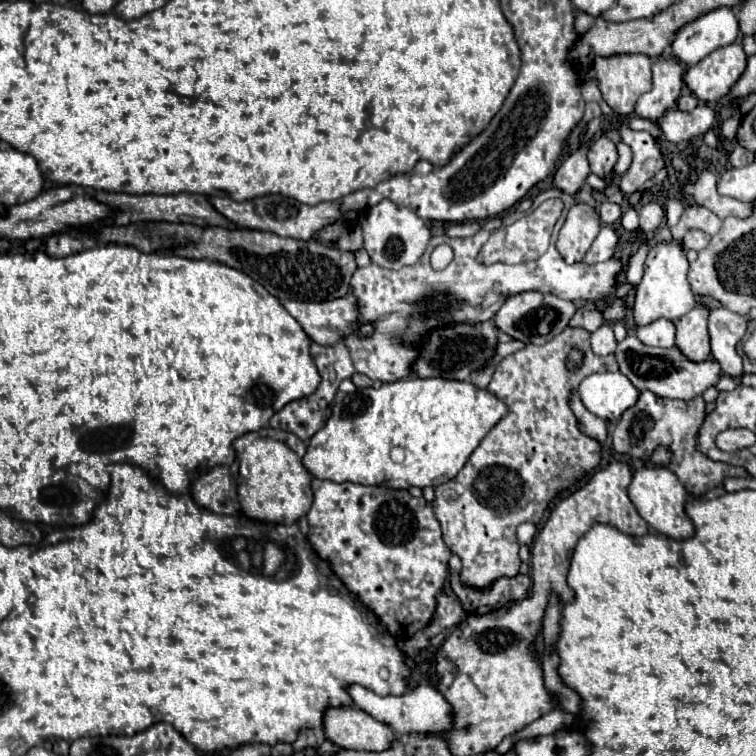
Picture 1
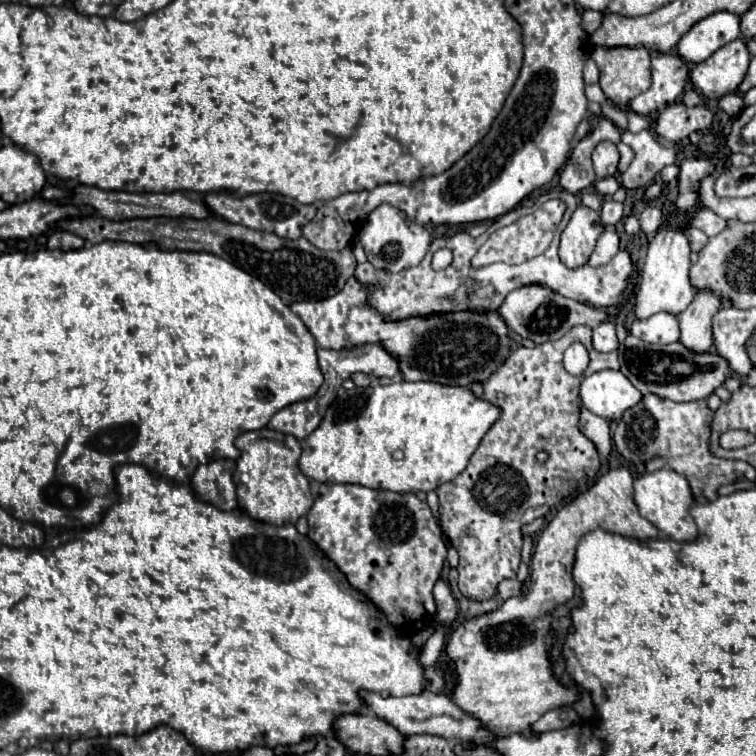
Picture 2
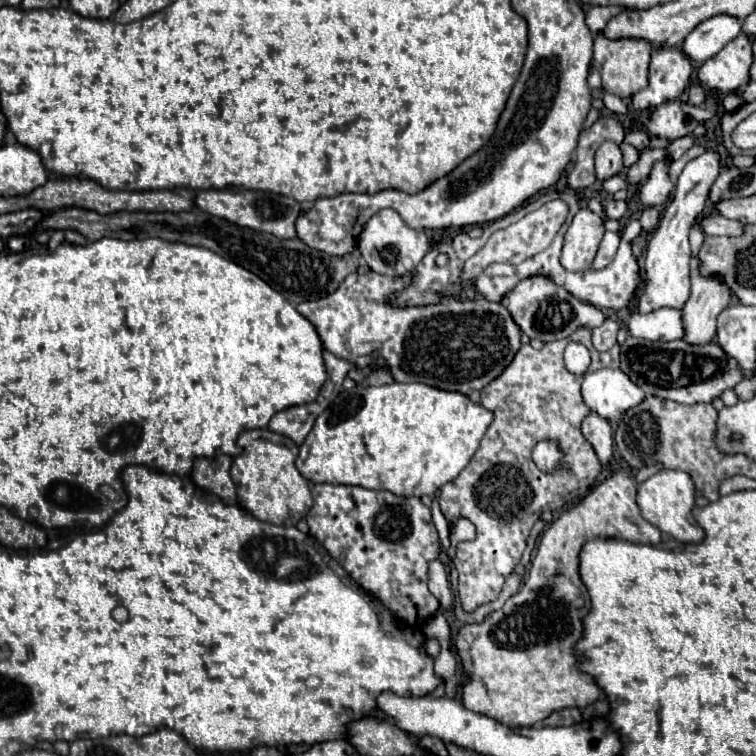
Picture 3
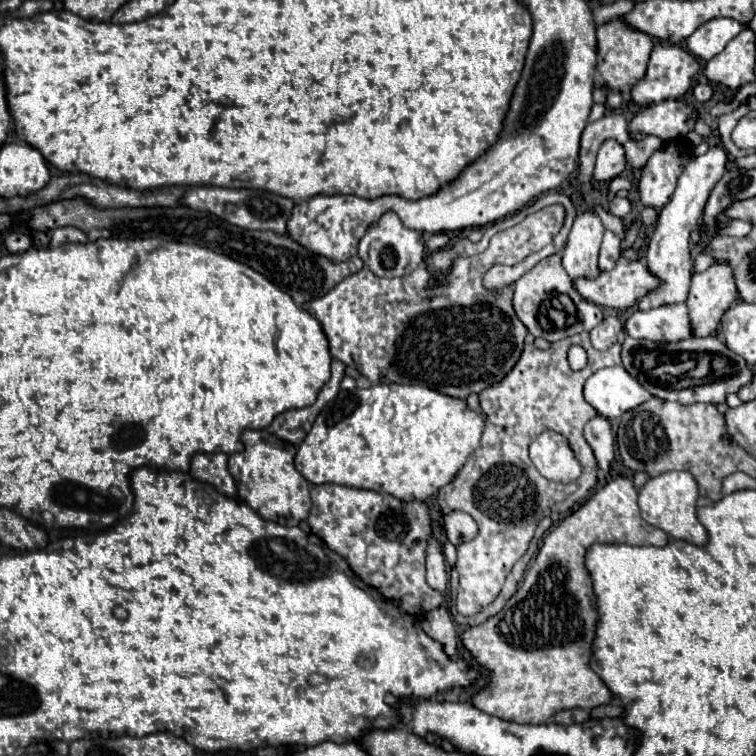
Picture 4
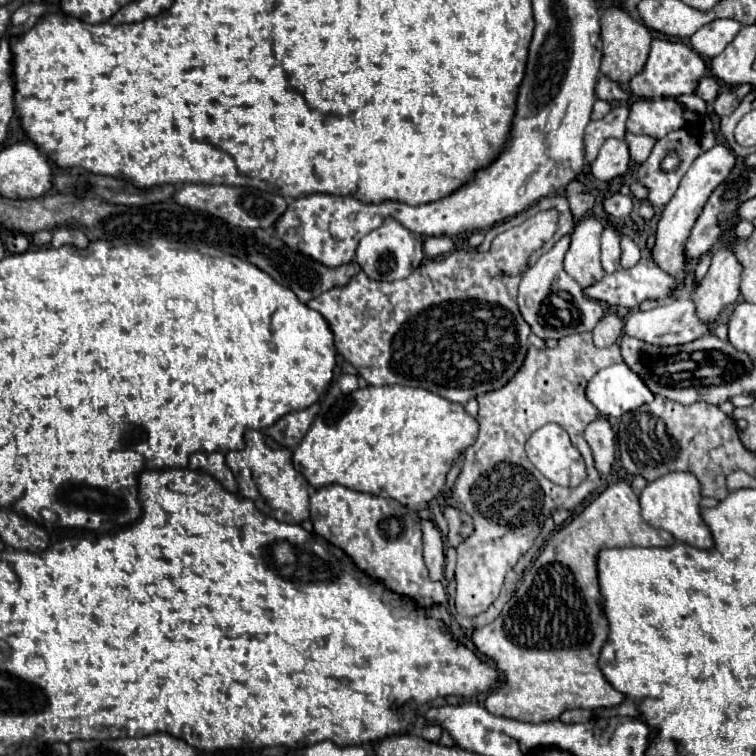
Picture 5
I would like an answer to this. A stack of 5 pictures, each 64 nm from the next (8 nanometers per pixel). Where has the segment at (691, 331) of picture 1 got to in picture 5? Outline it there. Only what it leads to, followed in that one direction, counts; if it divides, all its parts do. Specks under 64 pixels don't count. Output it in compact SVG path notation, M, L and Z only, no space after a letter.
M734 238L722 240L722 246L712 254L706 276L690 290L690 300L696 304L696 316L706 324L714 324L722 310L732 306L740 296L742 266L730 252L732 242Z

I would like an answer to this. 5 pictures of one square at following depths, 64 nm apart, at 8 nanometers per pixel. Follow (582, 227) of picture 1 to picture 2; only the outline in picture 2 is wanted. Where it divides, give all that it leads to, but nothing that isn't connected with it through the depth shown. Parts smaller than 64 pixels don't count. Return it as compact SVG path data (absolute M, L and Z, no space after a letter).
M578 204L578 208L574 210L568 226L562 230L560 246L558 246L560 260L568 268L578 268L588 262L596 246L596 240L604 230L598 218L600 214L584 204Z

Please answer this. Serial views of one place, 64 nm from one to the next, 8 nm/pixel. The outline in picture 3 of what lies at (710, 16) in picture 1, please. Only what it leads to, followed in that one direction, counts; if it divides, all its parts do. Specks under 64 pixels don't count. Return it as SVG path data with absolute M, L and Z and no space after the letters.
M728 14L712 16L710 20L698 24L690 36L686 36L682 50L690 60L702 64L708 58L716 56L738 34L740 34L738 18Z

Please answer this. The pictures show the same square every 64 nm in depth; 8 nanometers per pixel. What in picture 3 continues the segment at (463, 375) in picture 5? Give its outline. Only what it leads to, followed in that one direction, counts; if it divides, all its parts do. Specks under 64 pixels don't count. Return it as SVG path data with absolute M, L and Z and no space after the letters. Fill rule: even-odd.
M550 200L548 204L544 204L542 208L538 208L536 212L526 214L522 220L518 220L516 224L504 228L504 230L496 230L490 240L484 244L482 250L478 250L478 254L474 254L466 264L464 264L464 272L462 272L462 280L472 280L476 278L488 264L492 262L508 262L508 264L520 264L526 258L538 254L540 250L548 248L548 244L554 240L556 232L560 230L560 226L564 224L568 216L568 206L564 200ZM370 272L366 276L350 274L334 294L314 302L302 302L296 306L296 310L314 324L324 350L356 364L366 374L372 370L370 354L380 352L396 382L424 382L428 386L436 386L442 390L456 390L466 395L470 390L482 390L488 382L500 376L502 370L512 362L518 348L522 346L520 328L514 324L506 306L502 302L498 304L488 302L486 298L478 296L474 290L462 288L460 296L442 300L436 306L390 308L384 302L384 298L396 290L402 290L408 282L410 276L394 278L394 276L380 276L376 272Z

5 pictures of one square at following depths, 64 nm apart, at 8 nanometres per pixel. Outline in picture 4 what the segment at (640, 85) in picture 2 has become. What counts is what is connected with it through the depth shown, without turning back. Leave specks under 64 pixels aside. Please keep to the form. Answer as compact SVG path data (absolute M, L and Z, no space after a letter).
M612 20L604 26L598 26L596 30L596 44L598 44L598 64L596 70L602 76L606 88L626 94L632 90L632 84L636 84L636 80L640 80L640 76L644 76L646 66L648 66L648 58L652 52L652 38L646 36L644 32L632 30L630 26L626 26L620 20Z

